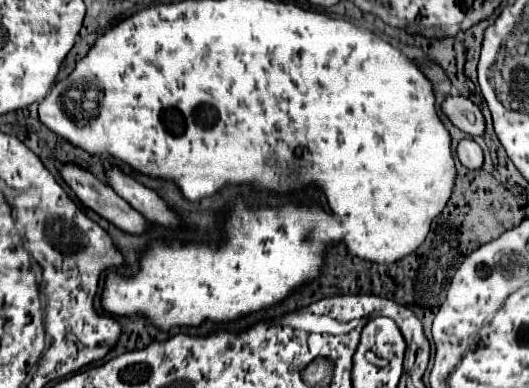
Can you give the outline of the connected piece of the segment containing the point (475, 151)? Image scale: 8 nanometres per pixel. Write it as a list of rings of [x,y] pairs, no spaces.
[[[467,137],[459,143],[457,155],[459,155],[459,161],[467,169],[481,169],[481,165],[483,165],[483,151],[471,137]]]

